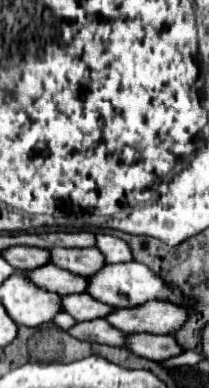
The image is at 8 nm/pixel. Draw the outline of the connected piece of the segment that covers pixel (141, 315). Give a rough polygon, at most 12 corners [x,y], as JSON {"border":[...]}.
{"border":[[151,301],[115,309],[107,321],[125,333],[175,335],[183,307]]}

